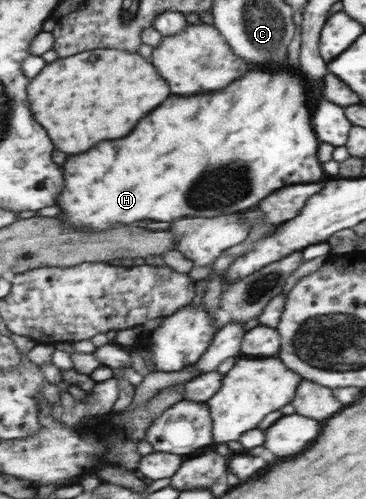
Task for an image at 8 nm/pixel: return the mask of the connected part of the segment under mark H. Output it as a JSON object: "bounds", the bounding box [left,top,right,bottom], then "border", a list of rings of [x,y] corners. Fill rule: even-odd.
{"bounds":[59,67,327,230],"border":[[[263,67],[250,68],[239,80],[233,84],[233,88],[225,88],[225,92],[209,91],[209,94],[201,96],[171,96],[157,112],[151,112],[141,120],[141,124],[133,130],[133,134],[121,138],[121,140],[109,140],[97,144],[97,148],[69,158],[69,162],[63,166],[65,168],[65,192],[61,194],[59,206],[67,214],[65,218],[75,226],[75,228],[89,228],[89,230],[105,230],[111,228],[113,224],[125,222],[133,224],[139,220],[159,220],[159,222],[173,222],[183,216],[223,216],[223,214],[235,214],[239,210],[247,210],[267,198],[272,192],[279,191],[280,188],[294,184],[316,183],[327,178],[325,170],[321,168],[319,162],[319,139],[316,129],[311,126],[311,108],[309,108],[309,90],[305,80],[301,78],[301,73],[293,72],[291,68],[279,71],[268,71]]]}

